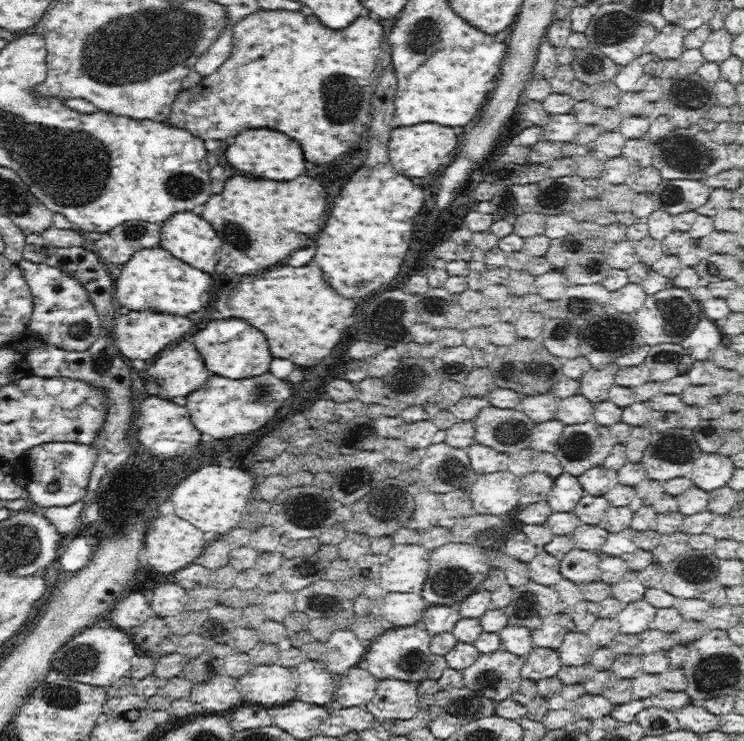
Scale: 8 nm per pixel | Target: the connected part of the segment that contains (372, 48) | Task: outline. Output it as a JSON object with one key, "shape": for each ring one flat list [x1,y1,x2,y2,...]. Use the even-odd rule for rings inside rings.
{"shape":[[259,9,256,13,250,14,247,18,239,20,236,27,233,29,234,46,228,60,223,66,211,75,203,77,194,88,190,90,182,89,172,104,172,112,168,116,168,125,176,127,184,127,194,136,200,136,204,140,208,138,216,138,216,140,224,140,228,136,236,136,238,132,246,130,246,128,270,128,270,130,278,130,284,132,286,136,294,138,300,142,300,148,304,152,304,160,306,162,314,162,314,164,328,164,332,160,336,160,340,154,344,154,346,150,350,150,352,144,360,142,360,136,368,130,370,126,370,114,372,114,372,106,370,106,370,96,374,92,374,64,376,58,382,52,382,26,372,20,372,18,356,18,356,22,352,22,352,26,348,26,346,30,328,30,318,18,311,16,303,16,302,12,292,12,283,9,279,10,262,10]]}

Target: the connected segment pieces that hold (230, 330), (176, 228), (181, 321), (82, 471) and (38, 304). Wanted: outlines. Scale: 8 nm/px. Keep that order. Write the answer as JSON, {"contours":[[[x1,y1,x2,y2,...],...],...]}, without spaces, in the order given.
{"contours":[[[212,320,204,330,194,334,194,346,202,354,206,370,226,378,248,378,268,372,272,362,268,342,260,330,244,320]],[[193,211,175,212,160,229,160,244,176,258,204,272,214,272,220,258,220,238,212,224]],[[142,310,142,312,128,312,128,314,120,316,113,328,113,336,116,336,116,346,122,350,124,356,146,360,146,358,156,356,168,344,178,344,182,340,182,336,186,336,190,330,192,330,192,322,188,316]],[[48,442,29,448,26,452,28,454,23,452,18,457,17,464,21,464,23,467,22,470,18,470,17,474,26,482,26,498,30,505,38,507,69,506,79,502,80,498,84,498,84,494,88,490,90,474,98,458,99,452,96,447,77,442]],[[22,259,17,263,33,296,33,311,28,324,43,341,70,352,84,352,92,346,101,331,96,308,88,299,86,289,73,276,44,263]]]}

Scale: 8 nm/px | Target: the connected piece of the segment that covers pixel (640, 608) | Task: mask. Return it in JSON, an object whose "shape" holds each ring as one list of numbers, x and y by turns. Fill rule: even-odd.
{"shape":[[645,599,628,603,616,618,619,631,624,634,638,634,651,629,656,611,657,608,648,604]]}

